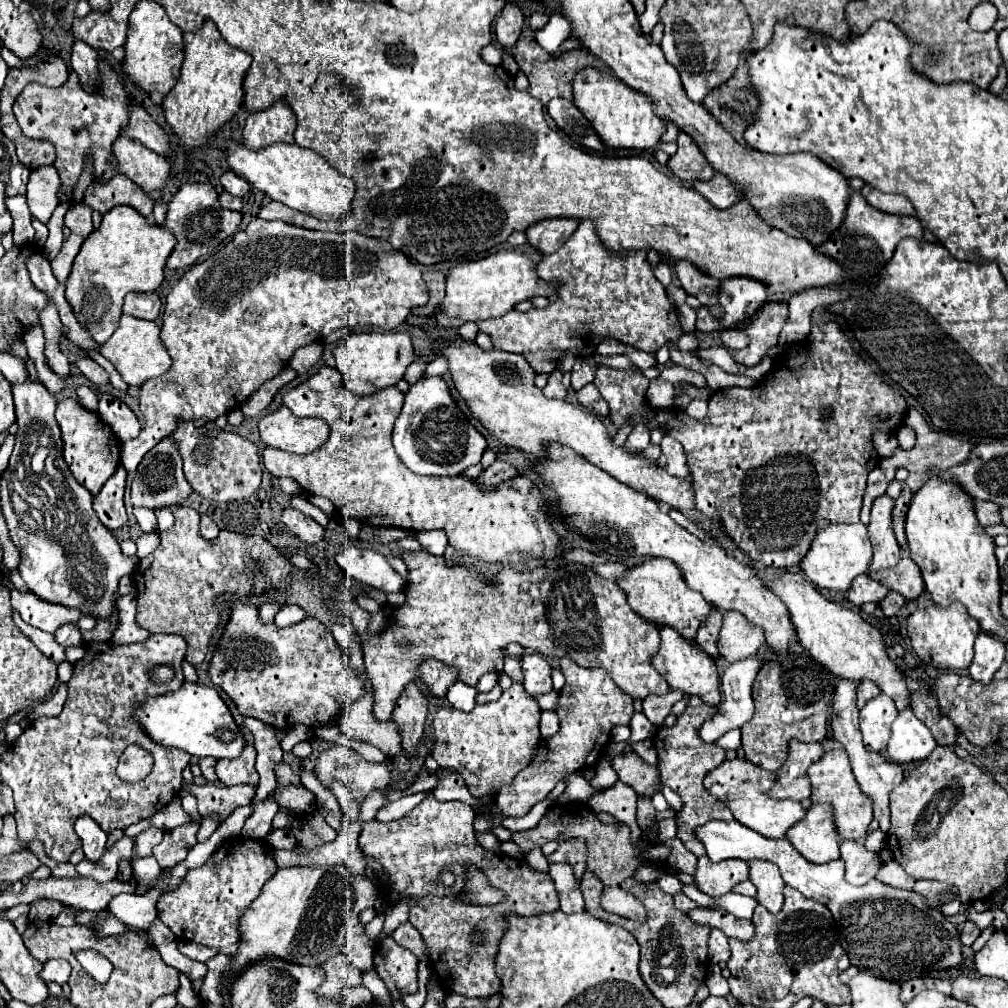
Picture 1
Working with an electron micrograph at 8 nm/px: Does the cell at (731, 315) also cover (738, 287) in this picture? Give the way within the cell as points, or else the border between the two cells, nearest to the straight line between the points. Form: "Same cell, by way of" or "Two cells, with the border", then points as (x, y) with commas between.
Same cell, by way of (739, 303)

